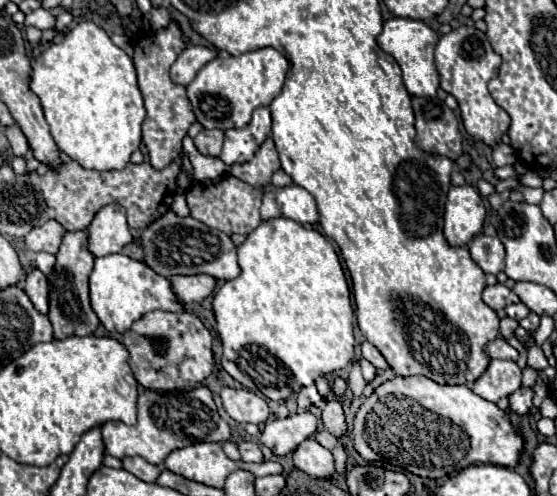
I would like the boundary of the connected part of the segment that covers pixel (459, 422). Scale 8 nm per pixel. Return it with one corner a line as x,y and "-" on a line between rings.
396,376
382,382
372,396
364,398
354,418
352,436
356,450
364,460
372,462
376,458
386,458
390,464
402,470
410,470
412,474
422,478
456,474
456,470
462,470
470,464
498,464
514,468
522,450
522,436
518,434
518,428
508,422
506,412
502,412
496,404
476,396
468,386
438,384
426,376

